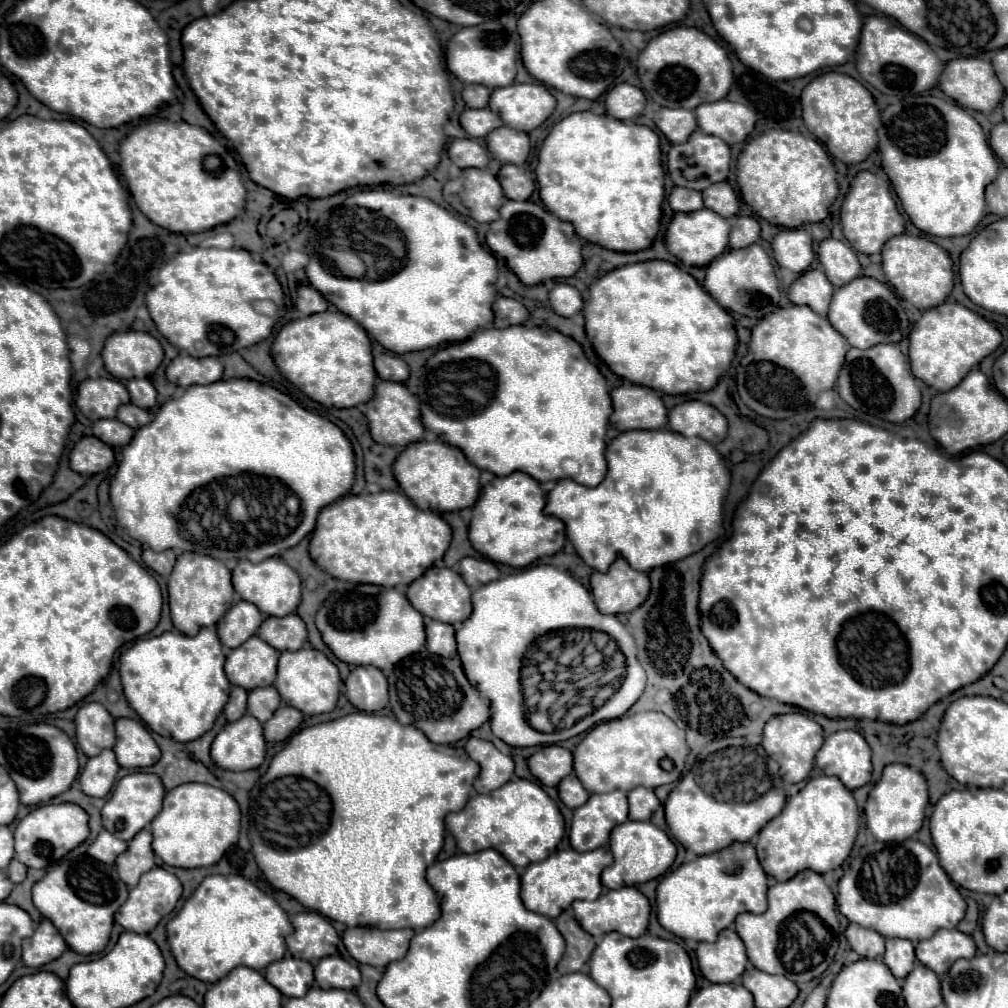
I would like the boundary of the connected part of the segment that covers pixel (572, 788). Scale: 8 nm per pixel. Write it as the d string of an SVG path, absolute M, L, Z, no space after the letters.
M570 773L568 777L564 777L560 781L560 785L557 786L558 793L560 793L560 799L566 807L570 809L576 809L578 805L584 805L590 797L590 793L582 787L582 783L578 781L578 777L574 773Z

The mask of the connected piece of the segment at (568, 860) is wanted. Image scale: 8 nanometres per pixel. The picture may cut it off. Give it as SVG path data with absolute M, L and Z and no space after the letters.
M598 847L588 853L578 853L574 849L558 851L544 861L528 865L526 873L522 875L522 901L526 909L556 919L564 909L572 907L572 901L598 897L602 893L600 873L612 863L614 857L608 847Z

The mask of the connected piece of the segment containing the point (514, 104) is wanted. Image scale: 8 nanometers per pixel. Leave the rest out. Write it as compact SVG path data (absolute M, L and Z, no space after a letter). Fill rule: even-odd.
M512 83L492 91L490 111L494 111L510 129L532 131L554 111L556 99L540 83Z

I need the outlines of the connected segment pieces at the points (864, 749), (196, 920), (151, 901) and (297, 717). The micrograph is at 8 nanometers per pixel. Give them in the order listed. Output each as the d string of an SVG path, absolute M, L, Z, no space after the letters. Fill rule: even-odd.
M836 731L816 753L816 767L836 775L850 791L866 785L872 775L872 749L858 731Z
M240 875L206 877L184 907L166 925L168 943L182 971L214 983L226 977L230 969L246 965L264 969L286 953L286 935L294 931L284 909L252 881Z
M154 867L140 877L140 881L134 889L130 889L128 901L122 905L122 909L118 909L118 913L114 915L114 921L120 923L126 931L150 933L160 923L162 917L166 917L174 911L180 895L182 895L182 883L178 881L178 877L168 873L162 867Z
M282 705L276 709L274 717L264 723L264 737L266 741L278 743L288 739L302 723L302 713L290 705Z

